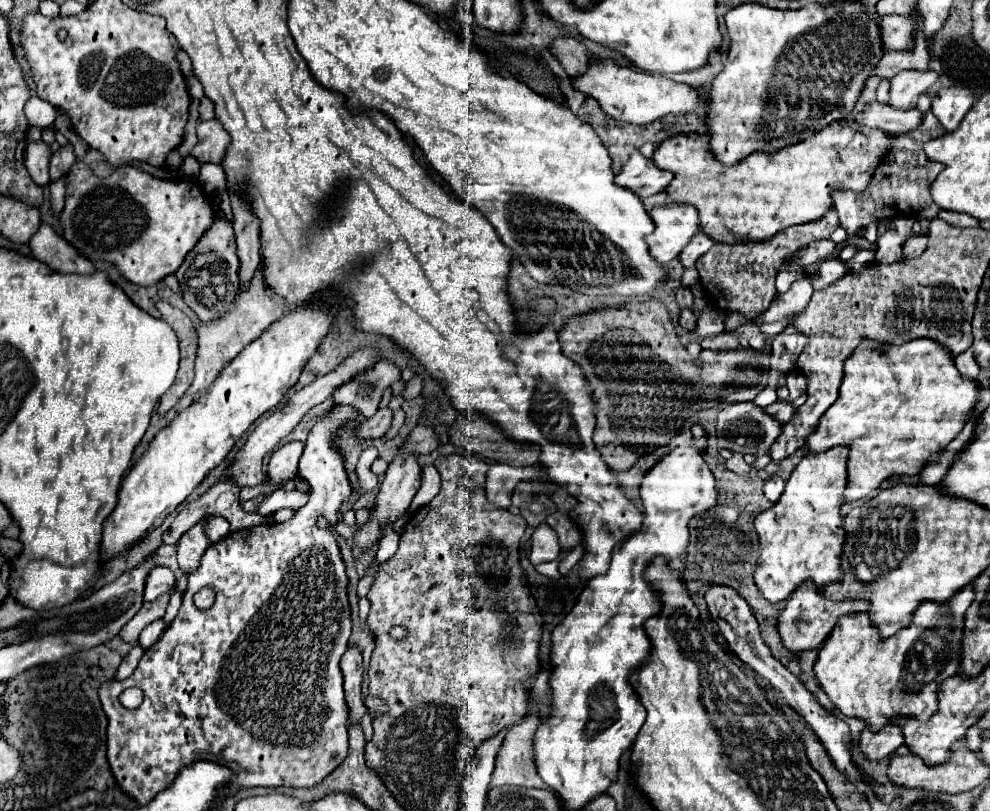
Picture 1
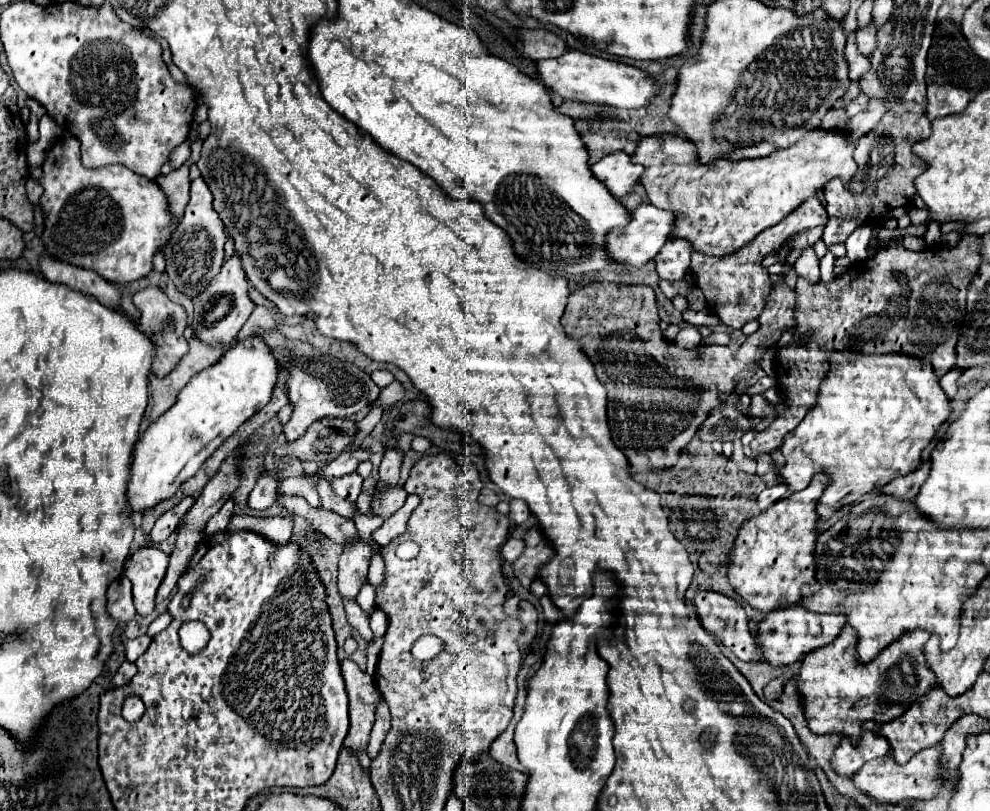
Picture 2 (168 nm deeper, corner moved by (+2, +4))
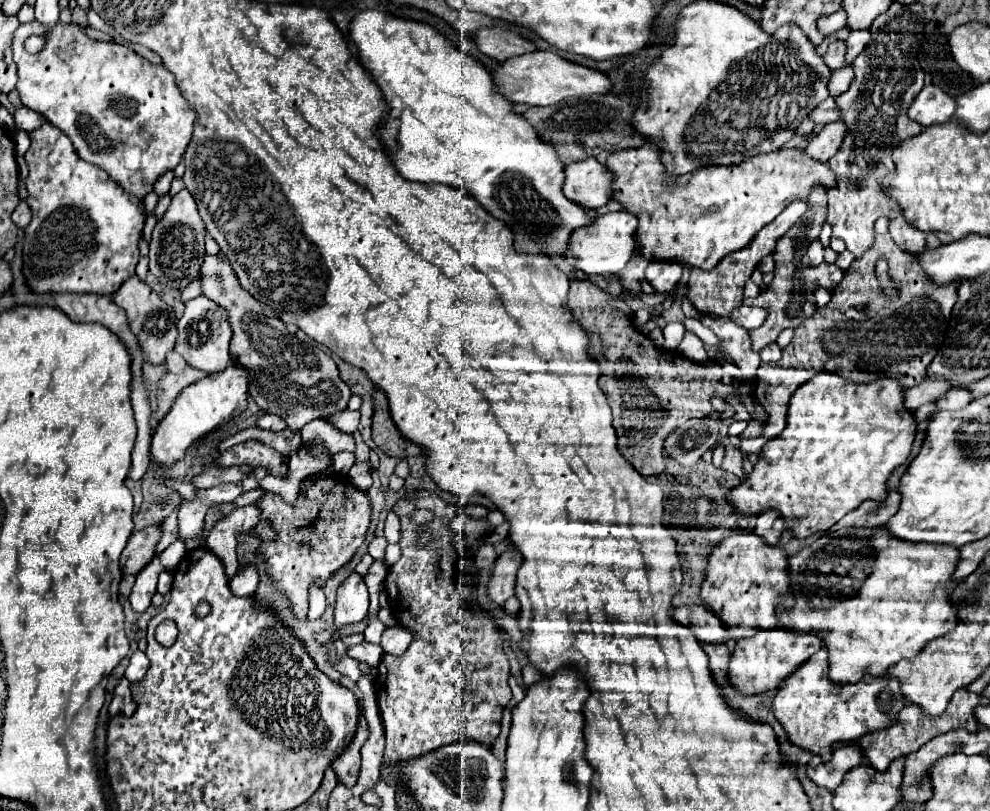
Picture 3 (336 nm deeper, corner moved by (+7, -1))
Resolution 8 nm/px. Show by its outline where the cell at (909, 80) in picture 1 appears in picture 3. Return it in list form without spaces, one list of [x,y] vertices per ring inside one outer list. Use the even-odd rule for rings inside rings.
[[[842,121],[824,125],[824,129],[810,139],[804,153],[820,163],[828,163],[828,159],[840,149],[844,135],[846,135],[846,127]]]

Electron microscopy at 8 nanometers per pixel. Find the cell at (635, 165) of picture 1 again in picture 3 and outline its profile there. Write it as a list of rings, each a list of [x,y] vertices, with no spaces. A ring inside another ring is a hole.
[[[586,157],[582,161],[570,163],[564,167],[564,195],[566,199],[586,207],[596,209],[606,205],[612,199],[610,193],[610,175],[604,173],[604,165],[594,157]]]

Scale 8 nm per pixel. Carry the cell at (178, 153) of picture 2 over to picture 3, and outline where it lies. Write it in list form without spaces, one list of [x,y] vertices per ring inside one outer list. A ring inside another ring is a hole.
[[[170,171],[170,173],[164,173],[164,175],[162,175],[162,177],[156,181],[156,185],[154,185],[154,193],[156,193],[158,197],[166,195],[166,193],[168,193],[168,189],[170,189],[170,183],[172,183],[172,179],[174,179],[172,171]]]

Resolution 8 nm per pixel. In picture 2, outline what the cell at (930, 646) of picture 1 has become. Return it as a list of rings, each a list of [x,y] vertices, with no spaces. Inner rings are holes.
[[[845,624],[841,634],[827,646],[809,652],[803,658],[797,688],[805,698],[805,714],[809,728],[815,734],[843,734],[857,740],[861,724],[865,720],[887,722],[899,718],[919,696],[925,696],[935,684],[937,676],[927,666],[923,646],[929,640],[929,632],[911,630],[899,640],[889,644],[871,662],[859,662],[857,658],[857,636],[855,628]]]

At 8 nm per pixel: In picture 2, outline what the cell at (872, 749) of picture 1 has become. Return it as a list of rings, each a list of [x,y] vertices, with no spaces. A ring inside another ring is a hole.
[[[863,732],[861,740],[857,744],[851,742],[851,738],[843,738],[833,754],[833,768],[839,774],[851,776],[855,774],[865,762],[891,754],[891,746],[887,744],[887,738],[875,734],[875,732]]]

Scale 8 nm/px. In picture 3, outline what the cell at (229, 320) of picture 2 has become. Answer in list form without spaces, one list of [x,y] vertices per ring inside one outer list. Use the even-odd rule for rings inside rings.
[[[196,297],[188,301],[184,315],[178,321],[178,339],[174,351],[178,351],[188,365],[202,369],[206,373],[218,373],[220,369],[226,369],[232,363],[228,345],[230,325],[226,321],[226,315],[218,309],[218,305],[212,305],[212,301],[206,301],[206,297]]]

